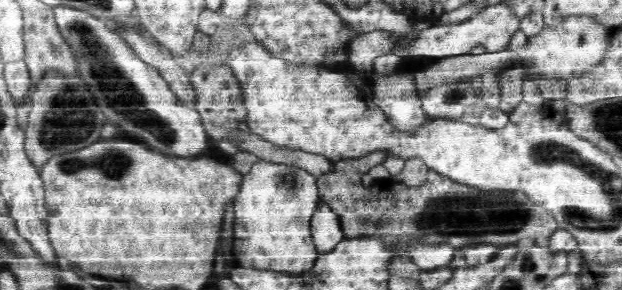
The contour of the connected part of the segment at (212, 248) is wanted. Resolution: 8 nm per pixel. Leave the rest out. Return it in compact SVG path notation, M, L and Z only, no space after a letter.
M102 141L92 143L90 147L52 155L41 167L43 183L43 206L45 211L45 228L49 242L56 257L64 257L70 263L78 263L78 267L86 269L92 263L204 263L214 261L216 251L220 247L222 237L222 217L228 199L232 201L240 182L239 172L228 164L225 159L214 160L206 156L167 156L150 149L144 149L140 143L130 141Z

